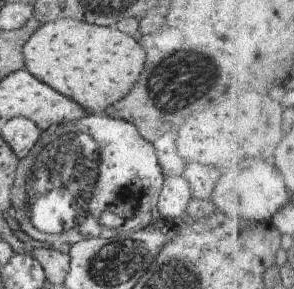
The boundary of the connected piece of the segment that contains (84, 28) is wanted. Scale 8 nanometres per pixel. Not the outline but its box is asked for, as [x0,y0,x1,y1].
[22,17,147,115]

